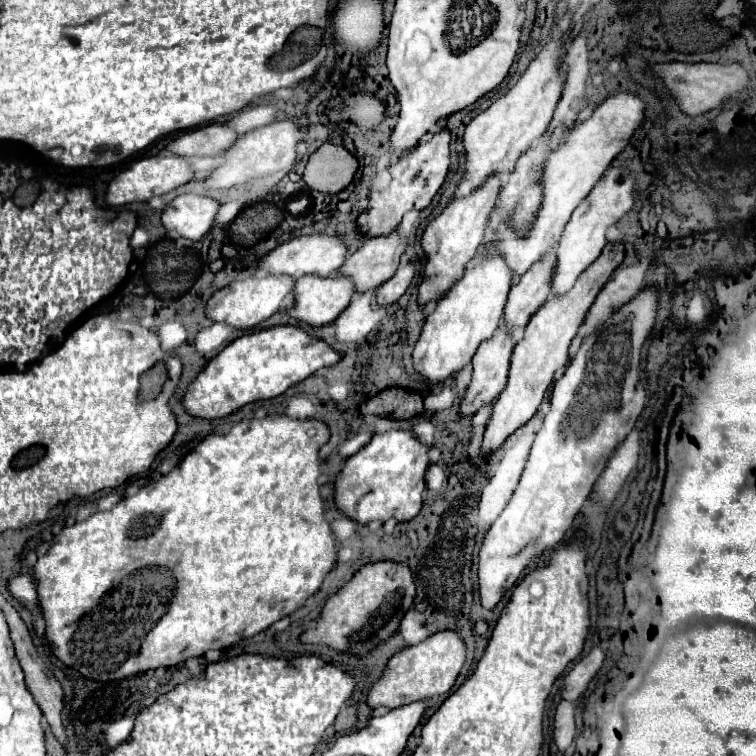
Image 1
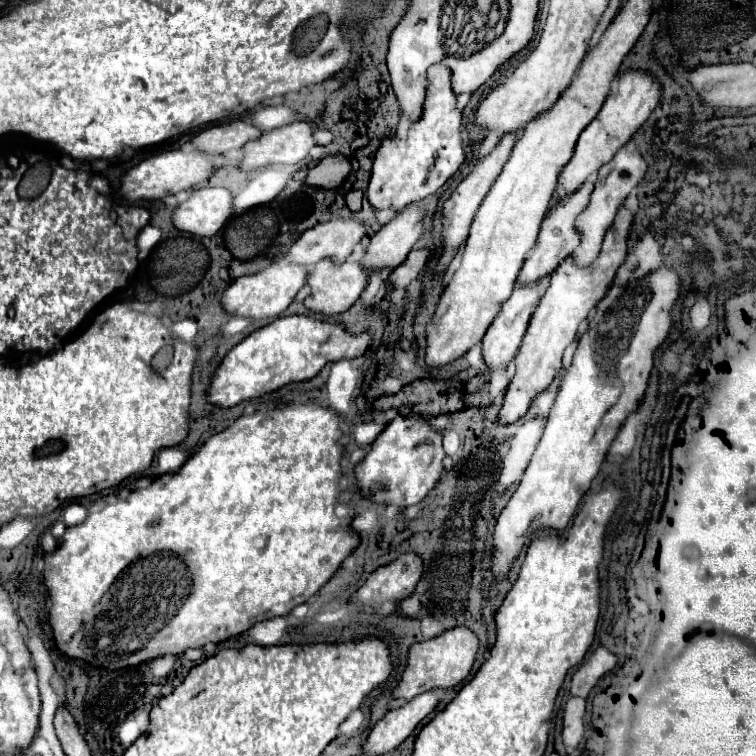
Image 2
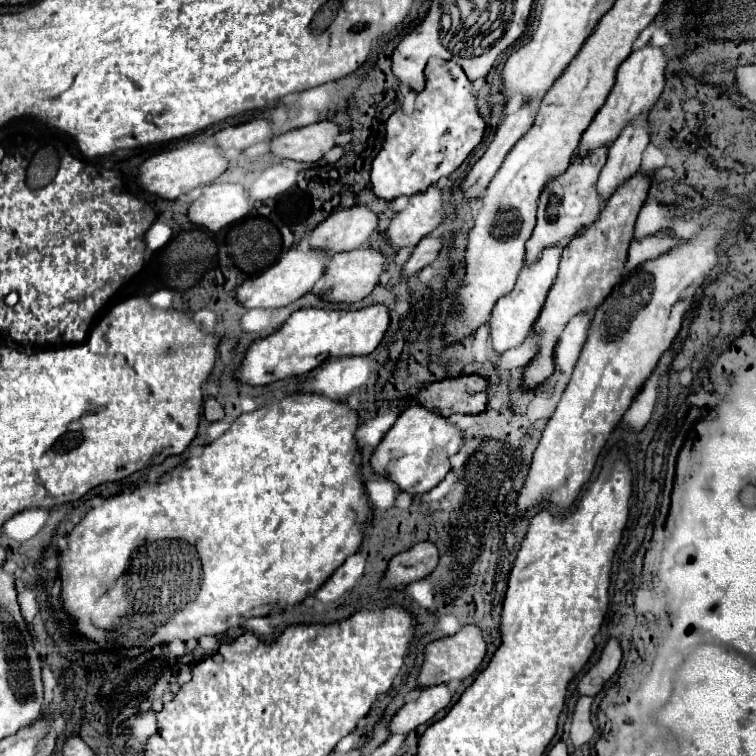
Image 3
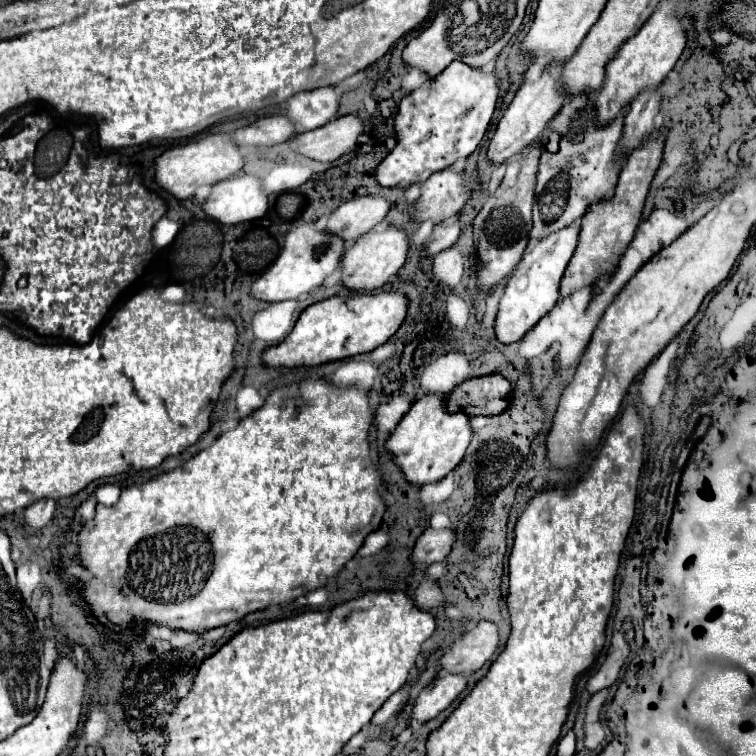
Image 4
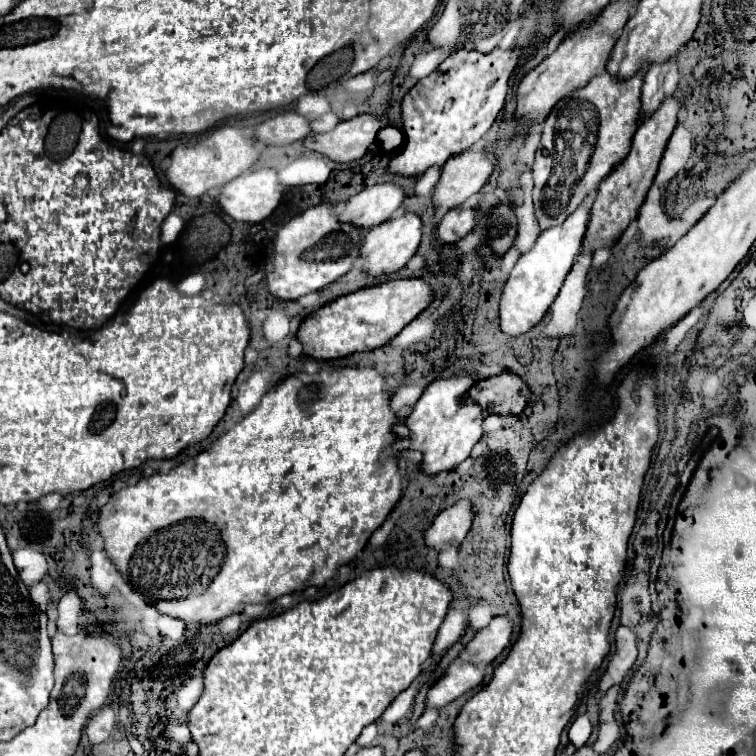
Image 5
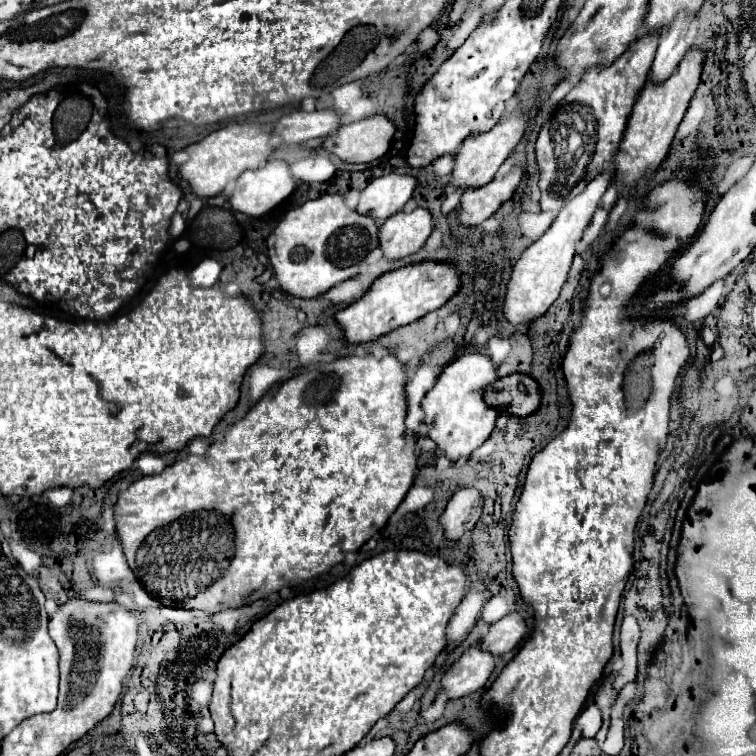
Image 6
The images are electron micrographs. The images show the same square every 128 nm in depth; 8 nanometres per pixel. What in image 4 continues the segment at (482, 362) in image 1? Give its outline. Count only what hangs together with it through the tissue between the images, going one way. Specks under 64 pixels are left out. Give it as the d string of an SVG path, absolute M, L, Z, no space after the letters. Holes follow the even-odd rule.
M570 224L542 240L538 240L534 244L534 248L522 256L520 264L516 266L516 270L512 272L506 290L500 298L500 308L498 308L498 316L496 316L496 340L500 344L514 344L518 342L530 328L534 328L534 324L538 324L538 320L542 316L546 316L558 302L558 288L560 288L560 280L562 274L576 250L578 244L578 234L580 234L580 226Z

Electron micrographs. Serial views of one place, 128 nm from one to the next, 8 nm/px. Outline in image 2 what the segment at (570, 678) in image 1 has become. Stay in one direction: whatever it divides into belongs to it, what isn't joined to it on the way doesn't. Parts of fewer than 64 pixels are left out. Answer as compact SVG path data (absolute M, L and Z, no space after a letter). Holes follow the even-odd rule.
M598 646L594 650L594 654L572 674L572 682L570 682L570 696L580 696L586 698L590 694L590 690L594 688L594 684L612 668L616 666L616 656L604 648Z

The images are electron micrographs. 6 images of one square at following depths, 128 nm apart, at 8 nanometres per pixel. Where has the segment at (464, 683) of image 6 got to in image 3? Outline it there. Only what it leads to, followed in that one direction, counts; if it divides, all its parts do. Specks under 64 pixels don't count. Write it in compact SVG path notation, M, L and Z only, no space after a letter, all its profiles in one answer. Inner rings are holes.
M438 684L420 690L420 696L412 702L406 702L390 720L390 734L408 734L416 726L434 718L440 710L450 704L452 692L448 684Z

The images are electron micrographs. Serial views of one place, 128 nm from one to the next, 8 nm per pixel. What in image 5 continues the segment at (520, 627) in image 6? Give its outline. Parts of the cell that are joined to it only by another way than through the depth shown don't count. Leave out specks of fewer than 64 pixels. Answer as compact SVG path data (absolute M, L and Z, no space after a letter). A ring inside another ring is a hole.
M504 616L492 618L490 624L478 630L474 638L466 644L464 648L466 658L472 664L492 662L504 648L510 646L510 634L512 634L512 624L508 618Z

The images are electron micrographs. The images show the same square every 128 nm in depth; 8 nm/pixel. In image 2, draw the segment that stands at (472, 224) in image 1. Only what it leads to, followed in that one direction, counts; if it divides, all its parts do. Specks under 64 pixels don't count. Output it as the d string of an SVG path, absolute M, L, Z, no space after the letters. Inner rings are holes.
M506 134L502 140L500 140L500 144L494 148L494 152L490 154L490 156L486 156L460 184L458 184L458 188L452 192L452 196L446 200L446 204L444 204L444 220L442 220L442 256L440 256L440 260L438 260L438 266L436 266L436 274L442 274L446 268L448 268L448 264L450 264L450 260L454 258L454 254L458 252L458 248L468 240L468 232L470 232L470 224L472 224L472 220L474 220L474 214L476 214L476 210L480 208L480 204L482 204L482 200L484 200L484 196L488 194L488 190L492 188L492 184L496 182L496 176L500 176L500 172L502 172L502 166L506 164L506 160L508 160L508 156L510 156L510 152L512 152L512 146L514 146L514 136L512 134Z

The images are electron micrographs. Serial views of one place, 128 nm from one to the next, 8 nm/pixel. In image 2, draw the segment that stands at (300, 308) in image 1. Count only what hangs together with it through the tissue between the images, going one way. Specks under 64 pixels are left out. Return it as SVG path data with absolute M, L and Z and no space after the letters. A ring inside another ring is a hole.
M322 260L308 270L306 284L310 286L312 294L304 300L304 306L310 312L322 314L322 316L334 316L334 314L346 312L360 298L362 290L368 284L368 274L366 274L366 270L362 270L362 266L358 262L344 262L344 264L336 266L330 260Z

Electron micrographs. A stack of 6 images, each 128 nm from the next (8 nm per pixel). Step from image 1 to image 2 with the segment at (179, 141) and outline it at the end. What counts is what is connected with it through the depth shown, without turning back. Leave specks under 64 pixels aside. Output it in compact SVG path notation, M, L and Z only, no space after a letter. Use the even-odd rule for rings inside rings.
M234 120L210 126L192 138L192 144L206 154L222 154L232 148L242 148L248 140L260 136L260 130L244 120Z

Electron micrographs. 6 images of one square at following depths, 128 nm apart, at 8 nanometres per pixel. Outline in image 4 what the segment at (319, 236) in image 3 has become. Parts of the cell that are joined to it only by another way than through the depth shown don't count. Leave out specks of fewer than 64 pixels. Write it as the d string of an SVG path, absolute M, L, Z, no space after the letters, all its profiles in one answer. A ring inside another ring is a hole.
M364 196L348 200L330 214L326 232L332 232L340 236L344 242L352 244L368 230L372 230L378 222L382 222L388 210L390 204L380 196Z

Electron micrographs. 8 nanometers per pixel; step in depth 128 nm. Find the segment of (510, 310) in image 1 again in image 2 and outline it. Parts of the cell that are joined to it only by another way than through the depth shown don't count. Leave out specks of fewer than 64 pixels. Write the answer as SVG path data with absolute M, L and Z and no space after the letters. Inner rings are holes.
M586 182L578 192L574 192L572 196L568 196L566 200L562 200L558 206L554 206L554 208L550 210L550 216L544 218L542 230L540 230L540 234L538 234L538 242L536 242L536 246L528 252L526 262L524 262L524 266L522 266L520 274L518 274L518 280L516 280L516 282L518 282L520 286L524 286L524 284L538 284L538 282L542 282L544 278L548 278L548 276L560 266L560 262L564 262L564 260L572 254L572 250L578 246L580 236L578 236L576 230L574 230L574 220L576 220L576 216L588 206L592 188L594 188L594 184L588 184L588 182Z

